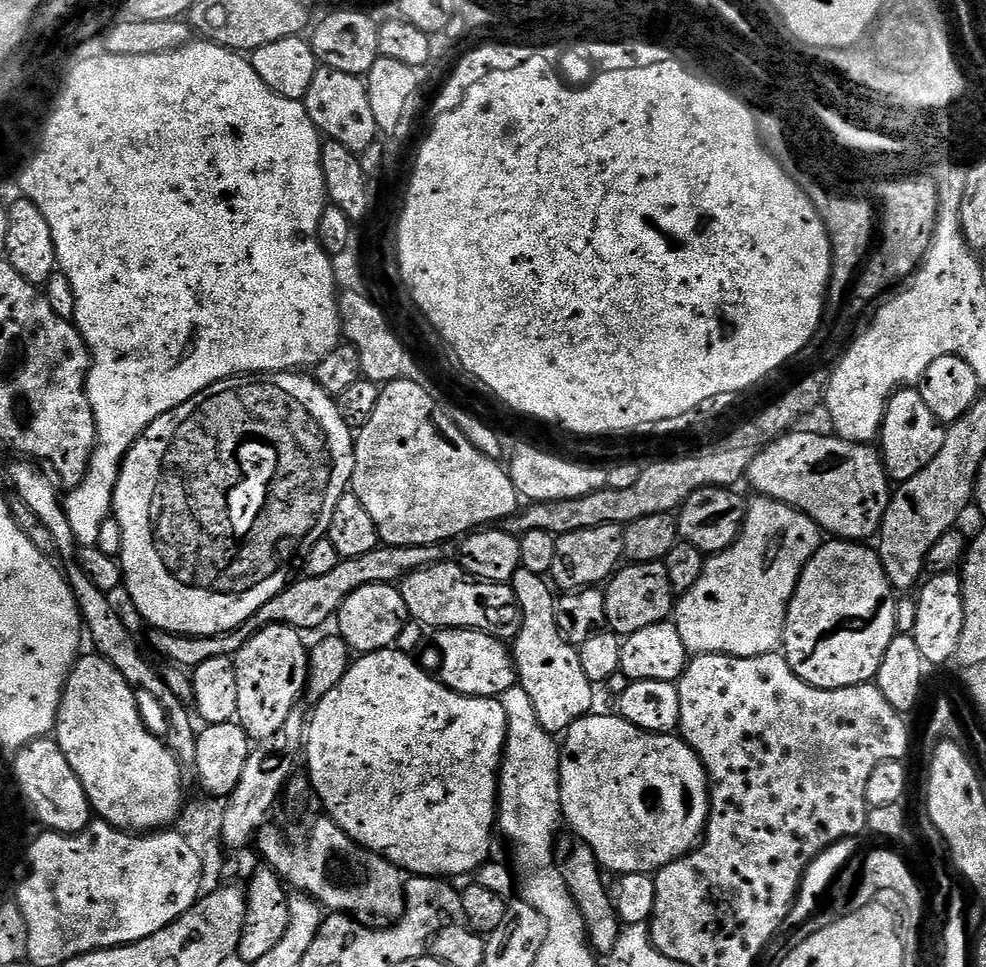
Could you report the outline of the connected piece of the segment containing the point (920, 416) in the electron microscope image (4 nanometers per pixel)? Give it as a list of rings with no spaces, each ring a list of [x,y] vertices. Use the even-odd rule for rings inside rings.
[[[905,386],[895,392],[884,409],[884,422],[880,425],[878,451],[884,458],[884,468],[893,481],[899,482],[914,478],[918,470],[934,462],[934,454],[942,450],[945,425],[926,406],[922,394],[912,386]]]

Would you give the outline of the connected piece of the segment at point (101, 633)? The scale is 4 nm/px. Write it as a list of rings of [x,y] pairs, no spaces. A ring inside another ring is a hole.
[[[18,458],[16,460],[8,470],[10,480],[16,490],[15,495],[17,499],[26,502],[26,506],[29,506],[30,510],[38,515],[40,524],[44,525],[46,530],[49,530],[50,536],[54,538],[55,553],[67,562],[66,566],[64,565],[66,579],[71,586],[72,593],[75,595],[76,605],[79,607],[81,621],[85,626],[87,635],[89,632],[92,638],[95,646],[93,649],[103,656],[105,660],[108,660],[134,690],[139,689],[150,692],[157,700],[160,700],[160,704],[164,706],[169,719],[167,734],[164,737],[165,744],[176,756],[183,769],[195,769],[197,729],[192,724],[191,711],[170,690],[163,675],[158,670],[156,672],[140,652],[125,622],[121,620],[117,610],[112,606],[111,597],[107,593],[98,590],[90,582],[89,576],[80,568],[77,562],[78,541],[73,533],[73,527],[70,526],[67,509],[62,505],[61,497],[60,500],[58,498],[59,487],[55,479],[37,461],[30,461],[26,458]]]

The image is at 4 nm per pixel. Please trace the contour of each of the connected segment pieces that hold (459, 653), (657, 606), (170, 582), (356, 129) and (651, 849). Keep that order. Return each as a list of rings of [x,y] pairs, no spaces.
[[[442,628],[435,633],[440,651],[438,679],[452,692],[463,696],[499,698],[506,690],[517,687],[516,662],[509,645],[485,632],[473,628]]]
[[[663,562],[625,563],[612,573],[603,589],[606,602],[606,628],[623,638],[646,630],[646,626],[663,624],[673,615],[674,593],[670,586],[670,574],[666,574]]]
[[[296,370],[291,372],[266,372],[263,374],[249,374],[247,376],[231,376],[228,380],[223,380],[214,386],[210,386],[205,392],[199,392],[194,398],[190,398],[182,406],[178,406],[174,410],[170,410],[166,414],[159,416],[157,420],[136,439],[132,449],[124,455],[124,464],[120,467],[120,477],[116,483],[114,498],[112,499],[114,519],[118,522],[118,526],[122,526],[122,550],[118,557],[120,561],[120,571],[122,573],[122,584],[125,589],[128,587],[128,596],[132,599],[132,604],[136,607],[137,614],[140,615],[146,623],[152,624],[148,626],[151,626],[153,629],[162,632],[176,632],[180,636],[217,636],[223,632],[232,632],[235,628],[239,628],[241,624],[248,621],[262,606],[266,606],[266,602],[270,602],[270,598],[274,598],[283,588],[288,587],[290,577],[293,575],[293,573],[291,574],[292,563],[295,562],[296,555],[298,555],[298,560],[301,553],[310,546],[314,546],[314,542],[318,542],[327,537],[330,517],[334,515],[334,506],[338,506],[338,498],[342,498],[345,492],[349,491],[352,483],[355,453],[353,429],[349,428],[348,423],[342,418],[342,414],[338,410],[334,397],[326,394],[326,390],[322,390],[322,386],[318,386],[318,382],[311,375],[301,374]]]
[[[317,67],[310,82],[310,90],[306,90],[302,103],[310,114],[310,122],[319,130],[321,137],[342,142],[342,146],[352,152],[361,154],[378,139],[374,114],[370,110],[368,85],[361,77],[342,74],[342,70]]]
[[[589,714],[570,725],[568,731],[563,733],[562,747],[560,749],[560,793],[562,794],[562,810],[564,820],[577,832],[579,839],[594,850],[601,865],[609,873],[623,874],[625,872],[646,872],[655,874],[661,868],[670,866],[678,858],[687,856],[697,844],[700,843],[705,828],[708,827],[708,806],[710,803],[710,789],[708,787],[708,774],[704,770],[704,763],[697,756],[694,749],[676,734],[657,734],[643,732],[638,726],[626,722],[619,714],[612,716],[596,716]]]

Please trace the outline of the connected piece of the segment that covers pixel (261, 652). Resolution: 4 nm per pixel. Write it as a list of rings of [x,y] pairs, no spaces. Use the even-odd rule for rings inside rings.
[[[271,624],[252,637],[235,654],[236,673],[238,674],[238,710],[236,720],[246,730],[253,741],[259,742],[278,734],[278,729],[286,722],[290,710],[298,706],[296,700],[305,691],[308,683],[309,645],[304,645],[301,629],[291,628],[288,624]]]

